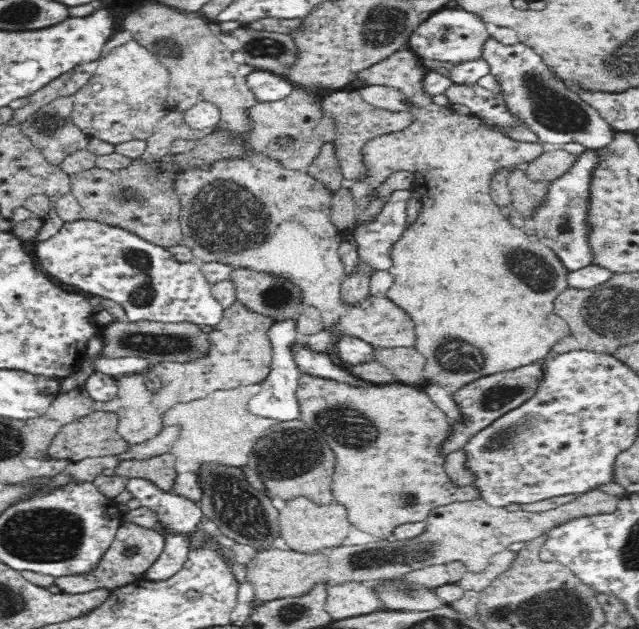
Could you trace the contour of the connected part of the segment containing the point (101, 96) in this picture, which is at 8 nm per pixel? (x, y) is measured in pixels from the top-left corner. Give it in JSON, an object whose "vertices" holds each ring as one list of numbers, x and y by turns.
{"vertices":[[128,41,109,50,100,57,95,74,74,95,70,120,90,138,101,139,113,146,135,139,147,140,155,131,160,120,176,110,176,100,169,94,170,79,167,67,140,43]]}

